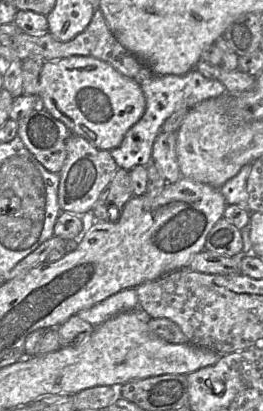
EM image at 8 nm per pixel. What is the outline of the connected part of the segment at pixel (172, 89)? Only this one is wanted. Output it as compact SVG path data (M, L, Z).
M195 69L183 75L154 75L140 85L146 100L145 112L126 132L122 143L109 151L120 169L131 170L137 165L147 166L152 162L153 143L165 120L175 111L184 107L192 108L206 99L226 93L225 85L218 79L206 78Z

